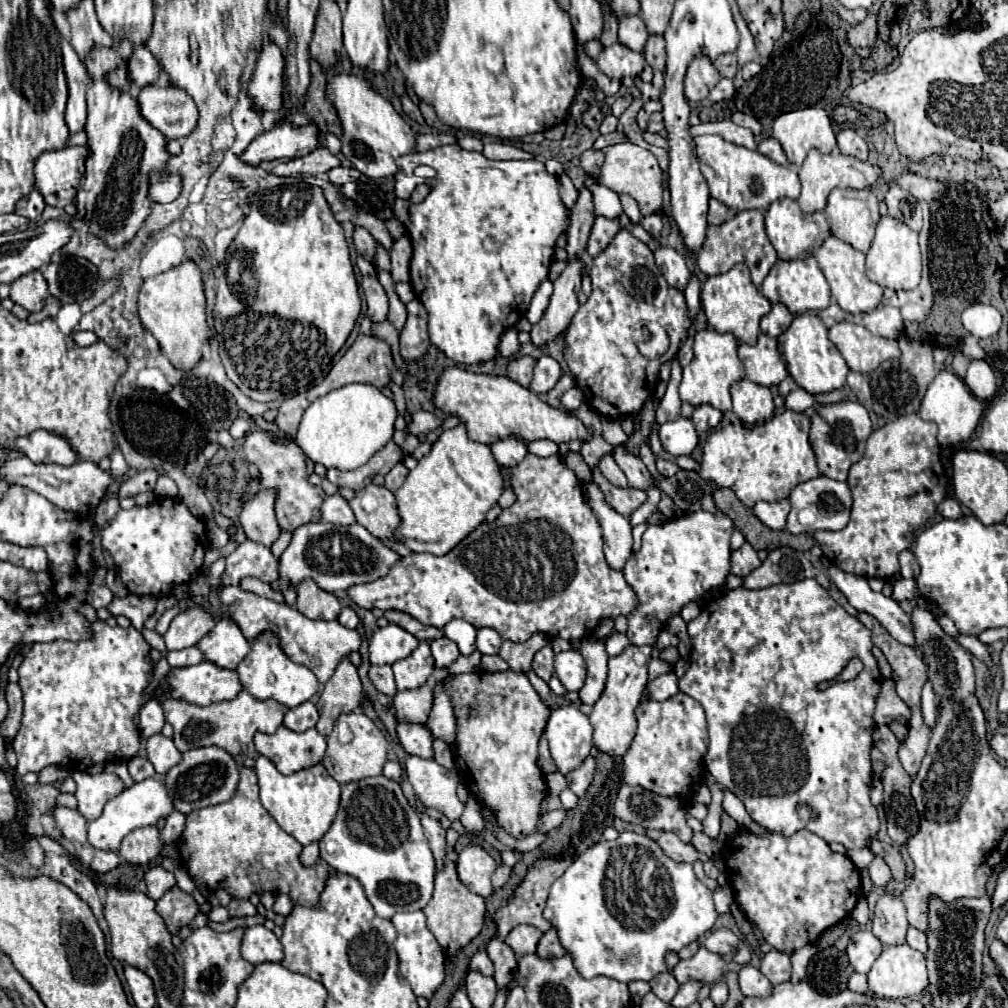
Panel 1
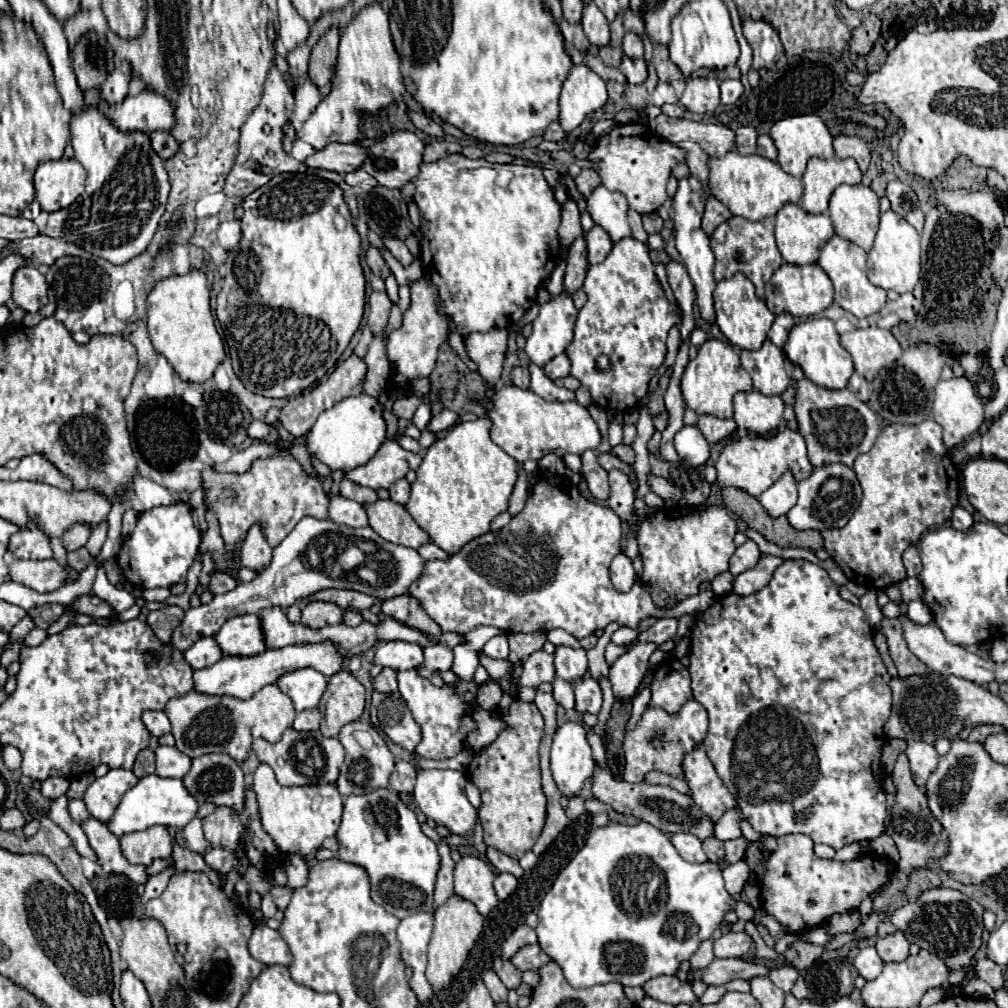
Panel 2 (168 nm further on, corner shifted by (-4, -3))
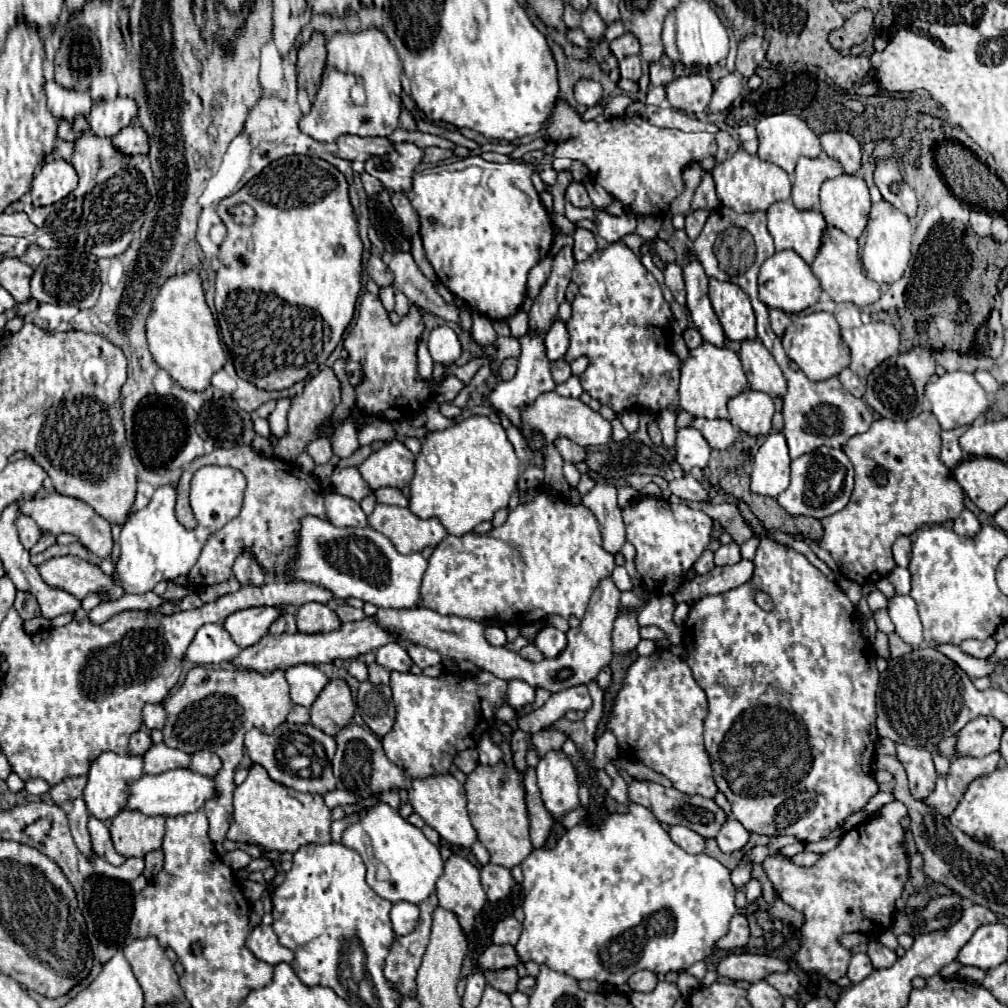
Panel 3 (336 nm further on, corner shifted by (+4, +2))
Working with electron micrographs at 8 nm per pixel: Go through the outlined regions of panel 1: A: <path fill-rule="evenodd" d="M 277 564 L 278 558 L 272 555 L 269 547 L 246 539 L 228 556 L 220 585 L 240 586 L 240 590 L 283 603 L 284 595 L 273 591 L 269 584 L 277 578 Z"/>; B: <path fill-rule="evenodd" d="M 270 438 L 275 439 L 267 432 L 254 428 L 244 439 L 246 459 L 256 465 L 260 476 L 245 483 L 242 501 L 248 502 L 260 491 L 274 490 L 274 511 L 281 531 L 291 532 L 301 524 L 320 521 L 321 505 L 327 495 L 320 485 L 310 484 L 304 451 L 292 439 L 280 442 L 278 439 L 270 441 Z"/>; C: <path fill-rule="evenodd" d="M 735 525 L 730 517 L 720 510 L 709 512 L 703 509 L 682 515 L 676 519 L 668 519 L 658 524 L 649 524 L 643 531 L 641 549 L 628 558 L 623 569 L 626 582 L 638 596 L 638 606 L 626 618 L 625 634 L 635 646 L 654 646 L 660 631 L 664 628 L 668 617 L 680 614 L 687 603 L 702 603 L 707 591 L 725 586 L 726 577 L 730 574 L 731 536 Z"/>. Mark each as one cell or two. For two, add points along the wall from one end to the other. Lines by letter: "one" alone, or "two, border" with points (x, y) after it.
A: two, border (268, 582), (256, 576), (246, 575), (239, 581), (239, 585)
B: one
C: one

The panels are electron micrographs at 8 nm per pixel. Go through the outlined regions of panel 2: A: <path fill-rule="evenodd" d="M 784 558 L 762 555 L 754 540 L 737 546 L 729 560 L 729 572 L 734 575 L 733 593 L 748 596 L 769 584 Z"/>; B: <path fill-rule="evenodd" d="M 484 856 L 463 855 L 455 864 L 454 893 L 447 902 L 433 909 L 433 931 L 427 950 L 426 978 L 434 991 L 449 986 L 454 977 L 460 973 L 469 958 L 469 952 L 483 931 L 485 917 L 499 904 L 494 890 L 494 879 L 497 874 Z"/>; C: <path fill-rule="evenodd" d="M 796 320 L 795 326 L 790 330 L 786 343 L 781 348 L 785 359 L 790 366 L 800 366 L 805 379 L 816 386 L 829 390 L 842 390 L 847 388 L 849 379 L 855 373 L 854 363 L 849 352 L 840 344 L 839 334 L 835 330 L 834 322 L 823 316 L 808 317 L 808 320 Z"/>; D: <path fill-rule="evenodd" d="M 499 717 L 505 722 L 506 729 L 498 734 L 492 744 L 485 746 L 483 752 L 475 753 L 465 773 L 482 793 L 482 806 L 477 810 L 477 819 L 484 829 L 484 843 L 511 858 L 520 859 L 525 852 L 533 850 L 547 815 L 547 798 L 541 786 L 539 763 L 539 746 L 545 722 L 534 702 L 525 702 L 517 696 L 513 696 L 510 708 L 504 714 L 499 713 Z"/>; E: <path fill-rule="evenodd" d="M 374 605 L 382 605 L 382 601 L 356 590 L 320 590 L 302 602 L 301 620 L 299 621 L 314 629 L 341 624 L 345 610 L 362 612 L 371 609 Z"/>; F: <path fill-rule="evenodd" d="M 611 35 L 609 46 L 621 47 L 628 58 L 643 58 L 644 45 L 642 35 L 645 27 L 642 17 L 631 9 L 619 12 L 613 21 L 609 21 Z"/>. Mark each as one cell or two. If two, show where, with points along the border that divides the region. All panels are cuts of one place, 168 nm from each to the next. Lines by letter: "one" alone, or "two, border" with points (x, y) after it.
A: two, border (762, 555), (752, 567), (734, 577)
B: two, border (454, 893), (470, 901), (484, 917)
C: one
D: one
E: two, border (306, 600), (319, 599), (331, 601), (344, 610)
F: two, border (641, 36), (635, 31), (630, 30), (621, 39), (621, 46)

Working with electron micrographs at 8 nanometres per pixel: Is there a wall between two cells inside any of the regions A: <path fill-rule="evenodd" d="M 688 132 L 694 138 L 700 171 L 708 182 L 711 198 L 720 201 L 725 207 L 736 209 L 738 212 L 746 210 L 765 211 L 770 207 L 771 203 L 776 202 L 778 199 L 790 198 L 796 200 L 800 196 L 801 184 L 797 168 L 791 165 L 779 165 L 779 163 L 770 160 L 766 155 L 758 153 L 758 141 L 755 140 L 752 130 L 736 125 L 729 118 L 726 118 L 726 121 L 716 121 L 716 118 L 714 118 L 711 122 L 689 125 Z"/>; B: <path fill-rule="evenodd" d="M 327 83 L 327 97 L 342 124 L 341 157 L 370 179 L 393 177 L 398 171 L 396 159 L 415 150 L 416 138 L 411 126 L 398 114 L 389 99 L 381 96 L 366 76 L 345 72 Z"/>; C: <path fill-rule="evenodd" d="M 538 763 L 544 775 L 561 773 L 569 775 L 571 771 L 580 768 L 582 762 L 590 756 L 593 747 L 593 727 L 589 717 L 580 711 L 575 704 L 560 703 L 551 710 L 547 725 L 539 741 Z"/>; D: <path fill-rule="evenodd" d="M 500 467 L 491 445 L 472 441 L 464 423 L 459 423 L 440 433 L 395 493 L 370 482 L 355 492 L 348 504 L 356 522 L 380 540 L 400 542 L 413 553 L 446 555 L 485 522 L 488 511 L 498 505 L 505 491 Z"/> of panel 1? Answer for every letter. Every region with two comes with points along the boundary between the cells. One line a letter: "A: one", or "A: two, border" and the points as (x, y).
A: two, border (694, 138), (701, 134), (718, 134), (729, 142), (756, 150)
B: one
C: two, border (545, 729), (544, 734), (547, 739), (549, 754), (557, 771)
D: two, border (395, 493), (401, 522), (394, 531), (393, 539)

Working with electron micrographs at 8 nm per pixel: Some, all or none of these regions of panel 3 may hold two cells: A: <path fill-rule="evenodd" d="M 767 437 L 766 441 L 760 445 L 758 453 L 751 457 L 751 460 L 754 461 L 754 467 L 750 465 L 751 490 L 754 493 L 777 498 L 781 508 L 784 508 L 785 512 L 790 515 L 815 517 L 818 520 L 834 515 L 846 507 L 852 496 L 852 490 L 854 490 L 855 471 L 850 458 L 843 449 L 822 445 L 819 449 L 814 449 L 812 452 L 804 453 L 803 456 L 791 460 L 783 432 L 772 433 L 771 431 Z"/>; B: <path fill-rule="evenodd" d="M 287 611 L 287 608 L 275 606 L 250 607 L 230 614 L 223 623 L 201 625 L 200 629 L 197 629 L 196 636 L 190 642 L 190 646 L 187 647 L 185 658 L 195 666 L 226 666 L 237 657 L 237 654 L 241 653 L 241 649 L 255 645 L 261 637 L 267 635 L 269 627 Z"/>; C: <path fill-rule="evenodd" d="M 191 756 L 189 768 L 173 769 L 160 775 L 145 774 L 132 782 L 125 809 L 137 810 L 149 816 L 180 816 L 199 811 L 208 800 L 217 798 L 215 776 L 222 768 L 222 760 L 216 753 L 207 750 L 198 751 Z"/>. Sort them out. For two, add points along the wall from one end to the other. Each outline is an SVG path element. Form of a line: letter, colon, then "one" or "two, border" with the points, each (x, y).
A: two, border (791, 460), (789, 483), (776, 497)
B: two, border (223, 623), (227, 633), (241, 648)
C: two, border (188, 768), (200, 774), (214, 777)

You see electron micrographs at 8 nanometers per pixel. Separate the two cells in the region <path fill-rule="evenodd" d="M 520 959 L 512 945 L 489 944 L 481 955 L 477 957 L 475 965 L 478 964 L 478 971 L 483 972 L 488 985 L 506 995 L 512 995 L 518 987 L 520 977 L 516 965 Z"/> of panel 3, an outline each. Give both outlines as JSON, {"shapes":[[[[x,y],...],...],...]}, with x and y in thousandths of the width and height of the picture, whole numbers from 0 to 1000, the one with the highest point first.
{"shapes":[[[[487,936],[481,942],[477,943],[477,947],[473,949],[471,957],[474,956],[474,959],[472,959],[474,963],[482,964],[502,961],[503,959],[512,960],[512,957],[515,957],[516,954],[508,938]]],[[[503,959],[502,961],[494,961],[492,963],[479,964],[480,970],[484,977],[493,983],[498,983],[502,987],[508,987],[514,979],[516,969],[511,959]]]]}

